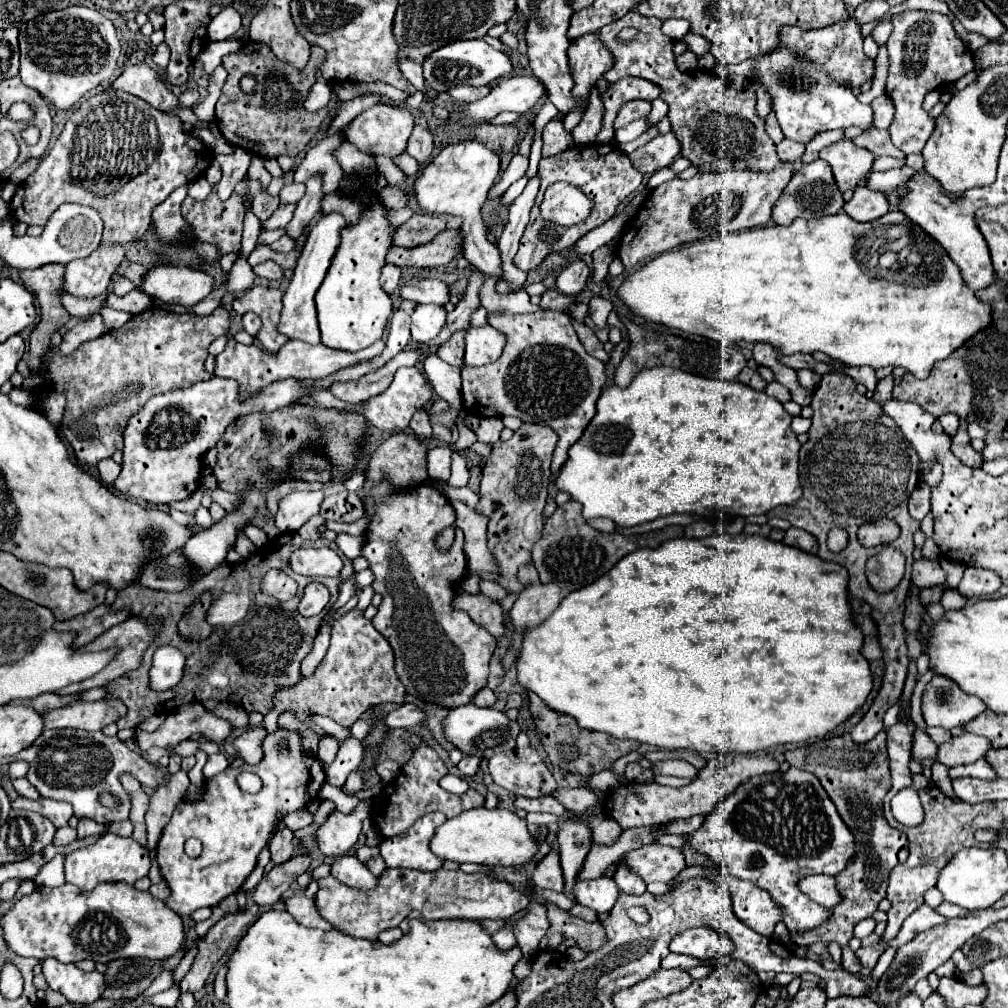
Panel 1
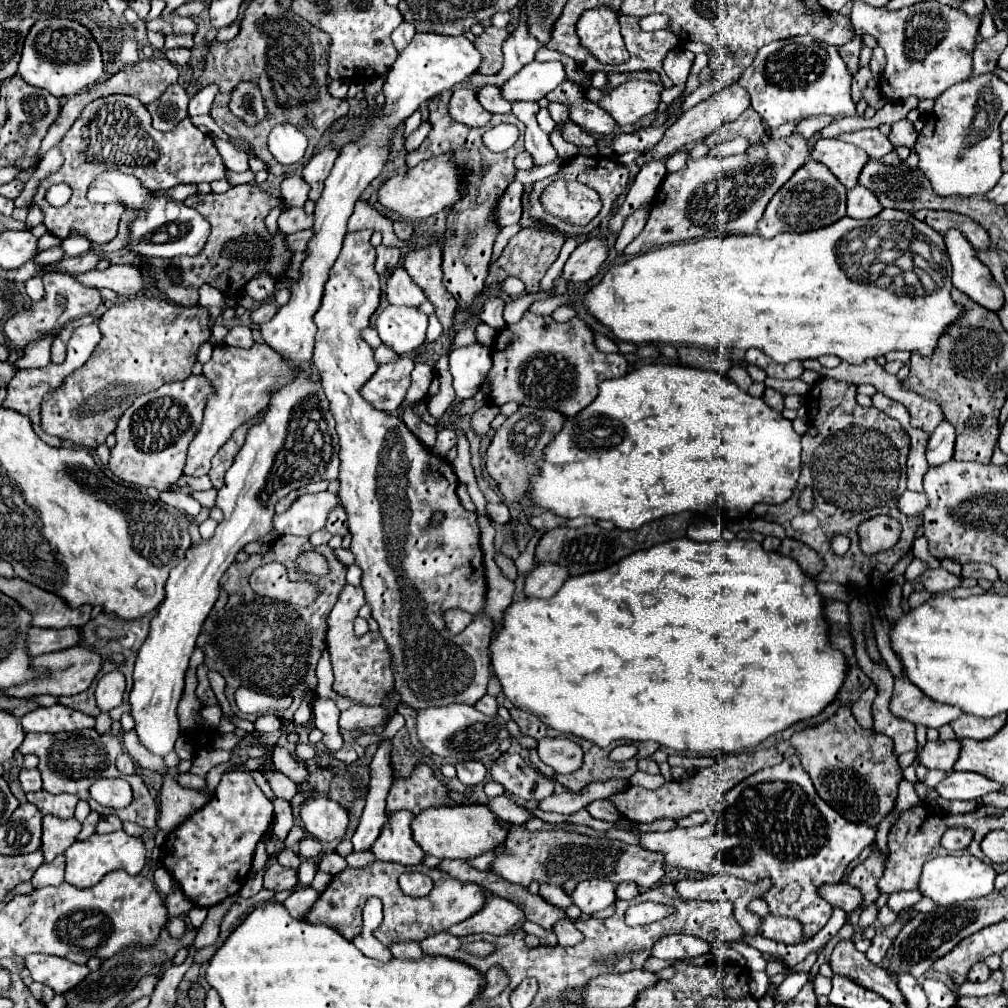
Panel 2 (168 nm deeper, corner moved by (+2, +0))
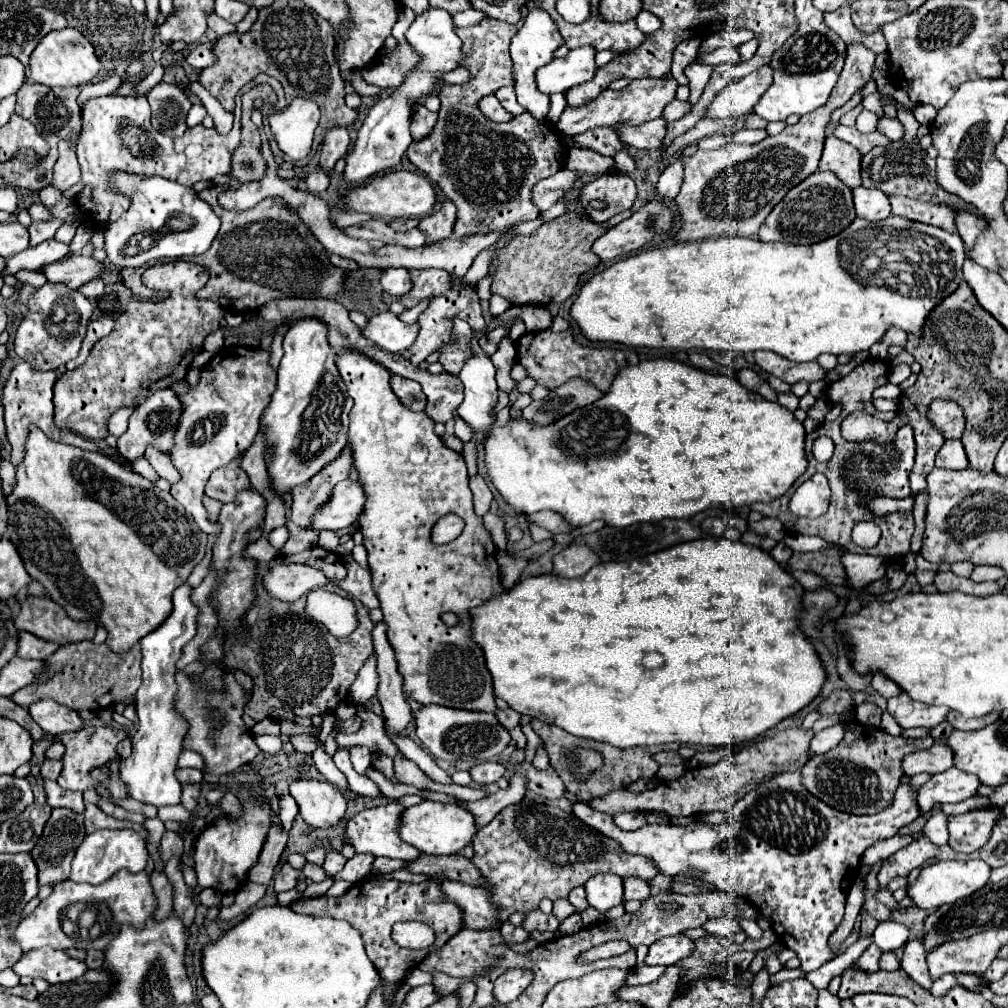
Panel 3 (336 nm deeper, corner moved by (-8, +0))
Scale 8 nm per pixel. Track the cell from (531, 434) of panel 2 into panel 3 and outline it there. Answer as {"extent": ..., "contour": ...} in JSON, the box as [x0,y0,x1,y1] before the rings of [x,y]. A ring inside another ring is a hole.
{"extent":[522,379,602,425],"contour":[[[574,379],[564,383],[562,387],[554,389],[544,397],[542,401],[532,401],[524,411],[522,419],[534,425],[552,425],[560,417],[566,417],[568,413],[586,407],[588,403],[594,403],[602,397],[602,393],[590,385],[588,381]]]}

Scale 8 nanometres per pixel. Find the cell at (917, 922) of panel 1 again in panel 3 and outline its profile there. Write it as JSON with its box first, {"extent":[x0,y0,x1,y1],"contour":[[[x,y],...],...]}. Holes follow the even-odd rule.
{"extent":[854,943,882,973],"contour":[[[870,943],[868,945],[868,949],[862,953],[862,957],[854,963],[856,967],[860,967],[860,969],[864,969],[864,971],[868,971],[868,973],[872,973],[872,971],[878,971],[880,969],[880,957],[882,957],[882,949],[878,947],[878,945],[874,945],[874,943]]]}

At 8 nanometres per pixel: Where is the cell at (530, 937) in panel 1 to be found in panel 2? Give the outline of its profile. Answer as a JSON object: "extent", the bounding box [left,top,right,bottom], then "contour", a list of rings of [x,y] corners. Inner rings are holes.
{"extent":[448,895,526,935],"contour":[[[486,895],[484,907],[468,917],[466,921],[452,925],[448,933],[452,935],[470,935],[470,933],[492,933],[492,935],[502,935],[502,933],[514,933],[514,929],[520,929],[526,919],[522,917],[522,911],[496,895]]]}

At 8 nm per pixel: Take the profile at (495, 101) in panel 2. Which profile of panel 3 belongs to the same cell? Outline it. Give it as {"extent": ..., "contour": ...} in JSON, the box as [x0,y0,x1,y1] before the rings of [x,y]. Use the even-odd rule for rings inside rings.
{"extent":[496,87,524,115],"contour":[[[500,87],[498,91],[496,91],[496,97],[498,97],[498,101],[502,103],[502,107],[508,111],[508,113],[512,113],[512,115],[520,115],[520,113],[524,113],[524,109],[518,105],[518,101],[516,101],[516,95],[514,95],[514,89],[512,87]]]}

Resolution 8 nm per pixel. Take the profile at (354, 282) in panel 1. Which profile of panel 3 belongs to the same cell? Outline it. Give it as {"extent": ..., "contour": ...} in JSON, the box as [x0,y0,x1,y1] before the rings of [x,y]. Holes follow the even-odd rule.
{"extent":[336,349,504,713],"contour":[[[344,349],[342,353],[336,353],[336,367],[342,375],[348,395],[354,399],[350,413],[350,453],[358,471],[358,481],[366,495],[358,525],[368,551],[372,589],[380,601],[384,623],[388,625],[388,641],[396,653],[398,671],[404,677],[404,691],[422,705],[436,703],[456,709],[494,713],[496,703],[492,677],[484,661],[484,651],[472,641],[470,611],[476,605],[490,601],[490,597],[498,597],[504,587],[500,583],[496,545],[492,543],[482,517],[474,513],[464,457],[444,445],[444,441],[434,433],[434,423],[426,413],[414,413],[400,405],[388,383],[390,373],[380,363],[372,361],[360,351]],[[446,513],[460,515],[466,527],[452,543],[430,545],[430,529]],[[446,611],[454,611],[460,617],[458,627],[448,627],[442,623],[440,615]]]}

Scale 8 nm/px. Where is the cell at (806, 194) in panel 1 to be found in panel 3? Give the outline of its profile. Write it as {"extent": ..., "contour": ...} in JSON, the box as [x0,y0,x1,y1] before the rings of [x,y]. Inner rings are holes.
{"extent":[760,171,854,245],"contour":[[[816,171],[806,177],[800,185],[792,187],[792,191],[772,209],[760,227],[760,241],[782,241],[792,245],[810,245],[822,239],[838,235],[854,221],[854,201],[852,189],[838,181],[836,175],[828,171]]]}

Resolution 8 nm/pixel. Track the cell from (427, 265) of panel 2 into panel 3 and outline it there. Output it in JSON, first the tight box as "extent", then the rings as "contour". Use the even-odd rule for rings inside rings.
{"extent":[418,201,456,245],"contour":[[[444,201],[438,211],[424,217],[418,223],[418,229],[426,235],[426,245],[440,243],[452,237],[452,229],[456,223],[456,207],[450,201]]]}

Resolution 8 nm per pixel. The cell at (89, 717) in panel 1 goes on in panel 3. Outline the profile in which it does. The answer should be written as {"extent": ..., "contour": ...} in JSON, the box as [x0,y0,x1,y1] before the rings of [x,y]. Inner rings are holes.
{"extent":[28,699,82,735],"contour":[[[42,699],[32,705],[28,705],[28,711],[32,719],[44,729],[46,735],[60,735],[69,731],[76,731],[82,728],[82,717],[70,709],[64,707],[52,699]]]}

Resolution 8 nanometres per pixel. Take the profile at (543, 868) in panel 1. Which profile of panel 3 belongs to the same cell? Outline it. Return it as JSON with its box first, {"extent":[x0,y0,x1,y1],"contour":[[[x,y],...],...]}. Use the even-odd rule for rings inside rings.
{"extent":[552,899,576,919],"contour":[[[556,899],[552,913],[554,913],[556,917],[560,917],[560,919],[566,919],[566,917],[570,917],[572,913],[576,913],[576,907],[574,907],[568,899]]]}

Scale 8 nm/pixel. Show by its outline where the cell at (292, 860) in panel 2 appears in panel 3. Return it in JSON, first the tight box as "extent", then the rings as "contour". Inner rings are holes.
{"extent":[302,863,326,881],"contour":[[[306,863],[306,865],[302,867],[302,873],[304,873],[304,877],[308,877],[308,879],[312,879],[312,881],[324,881],[324,879],[326,879],[324,869],[318,867],[318,865],[314,865],[314,863]]]}

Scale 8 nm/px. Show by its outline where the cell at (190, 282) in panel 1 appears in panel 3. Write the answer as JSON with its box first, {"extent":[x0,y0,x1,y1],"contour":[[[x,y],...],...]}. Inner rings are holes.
{"extent":[44,255,104,289],"contour":[[[70,255],[64,261],[44,265],[44,275],[52,283],[66,283],[70,289],[80,289],[94,279],[102,279],[104,263],[96,261],[94,257]]]}

